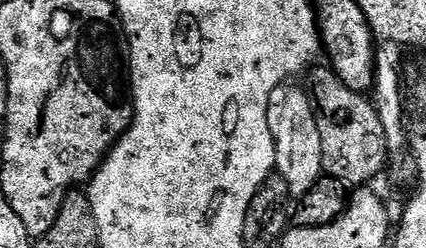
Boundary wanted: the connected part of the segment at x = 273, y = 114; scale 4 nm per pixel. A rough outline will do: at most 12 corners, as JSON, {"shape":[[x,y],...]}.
{"shape":[[301,86],[272,89],[277,174],[301,197],[323,176],[319,126]]}

